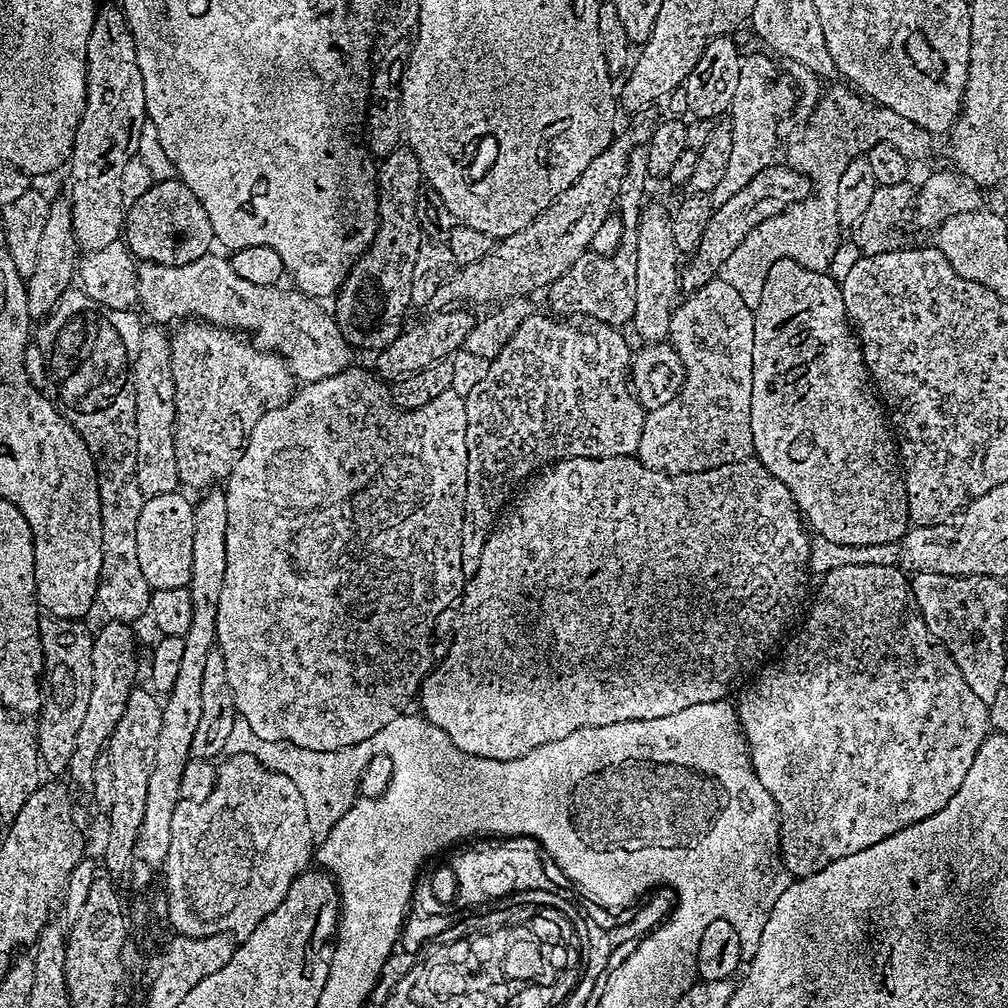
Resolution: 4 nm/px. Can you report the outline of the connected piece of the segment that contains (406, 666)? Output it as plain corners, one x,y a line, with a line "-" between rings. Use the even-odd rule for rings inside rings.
353,366
334,378
297,387
288,401
258,420
242,458
226,481
226,578
218,601
216,648
226,662
226,682
230,682
239,719
250,722
250,730
266,742
284,740
299,748
325,752
381,735
394,718
409,711
408,703
417,699
420,684
434,667
432,627
464,591
460,541
468,465
464,398
450,391
418,410
405,412
392,401
389,385
368,372

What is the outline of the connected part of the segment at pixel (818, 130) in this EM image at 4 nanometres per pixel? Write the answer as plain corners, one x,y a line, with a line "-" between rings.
832,88
816,104
812,117
808,120
808,129
801,134
788,148
786,163
795,172
802,173
812,183
812,195
802,202
790,206
782,214
774,218
766,218
726,258
720,268
719,279
724,280
754,310
758,302
762,302
762,286
766,282
766,274
774,262
785,259
795,248
803,244
816,244
816,252
820,256
799,257
802,266
823,272
829,266
824,255
832,252
840,244
840,228
842,221
838,218
838,182
846,171
846,166
854,162
854,158
865,155
878,142
886,142
894,146
910,162
916,160
924,164
932,156
933,133
927,132
922,126
902,118
902,114
894,114
894,110
883,108
855,91
844,88

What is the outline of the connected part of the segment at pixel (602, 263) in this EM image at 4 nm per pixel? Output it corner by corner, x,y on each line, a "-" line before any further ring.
637,146
630,154
628,165
626,166
626,178
620,187
620,198
618,201
618,215
624,224
624,237
622,237
620,245
612,256
598,256
595,252
589,250
584,253
582,258
578,258
578,262
574,262
574,266
570,266
570,270
566,274
562,274
562,278
558,278
547,289
546,295
552,303
551,311
559,314
564,318
576,318
572,316
589,316
592,322
601,324
610,324
615,326
624,326
629,323
634,314
634,294
638,286
638,250
636,249
636,221
640,219
640,209
642,207
642,199
640,195
644,192
644,180
648,176
648,150
647,147

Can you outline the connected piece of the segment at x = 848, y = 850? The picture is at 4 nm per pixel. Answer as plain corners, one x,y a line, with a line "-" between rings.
851,564
823,573
821,580
824,581
821,582
800,629
792,637
787,637
789,640
784,653
773,664
765,663
755,673
756,681
741,694
740,700
735,701
754,774
758,774
758,782
766,786
770,798
774,798
776,803
777,814
780,816
780,857
784,859
788,875
792,878
814,874
830,866
830,862
846,858
846,854
858,854
858,850
866,850
866,846
874,846
874,842
882,842
882,838
914,822
922,822
922,818
930,818
930,814
938,814
938,810
942,810
942,806
950,802
950,798
962,784
962,778
966,778
966,770
970,770
970,762
974,762
978,746
990,734
989,705
984,704
982,698
976,697
970,686
966,686
966,678
962,678
962,670
958,670
952,655
932,637
926,622
920,617
916,600
912,597
909,577
903,568
892,564

